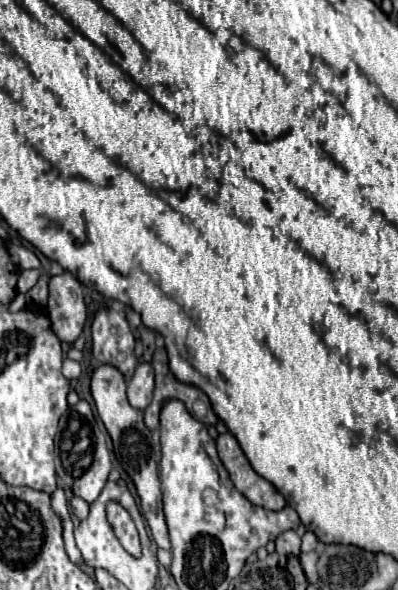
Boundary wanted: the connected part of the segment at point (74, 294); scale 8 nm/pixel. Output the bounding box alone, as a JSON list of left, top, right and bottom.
[48,273,86,345]

